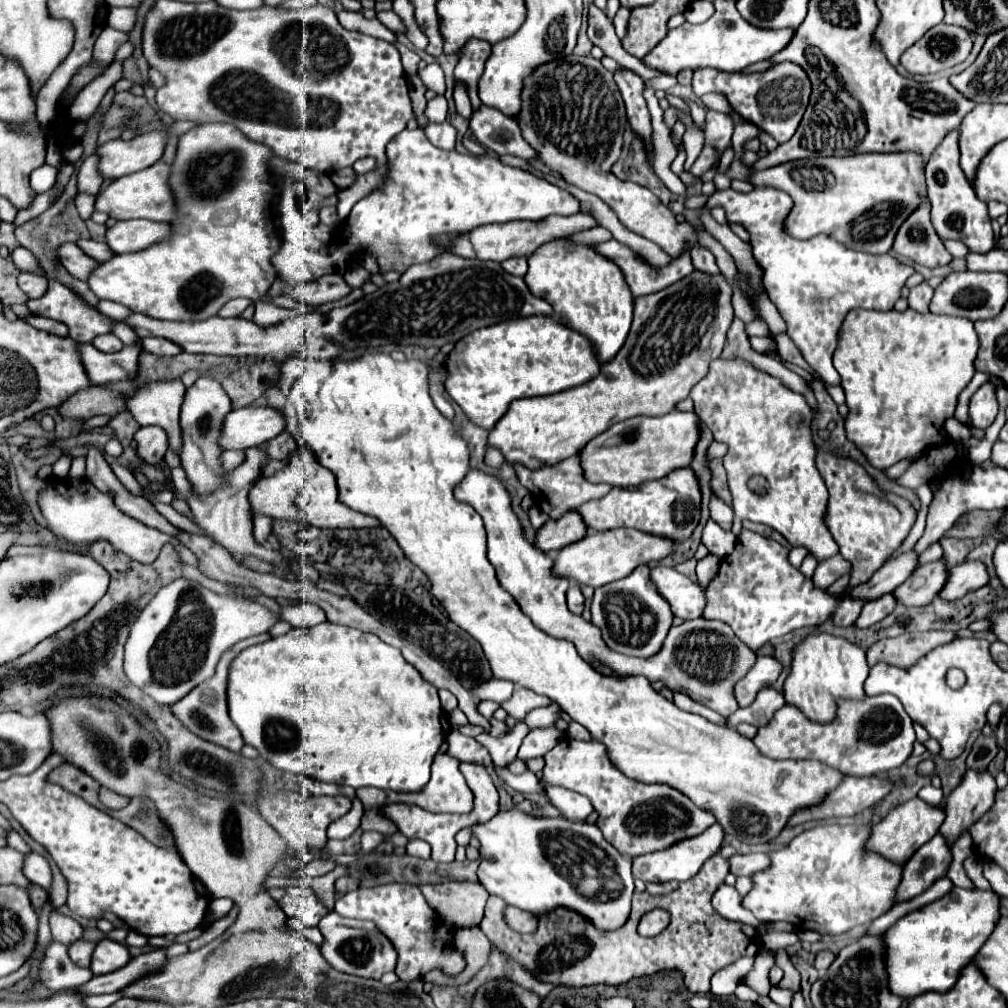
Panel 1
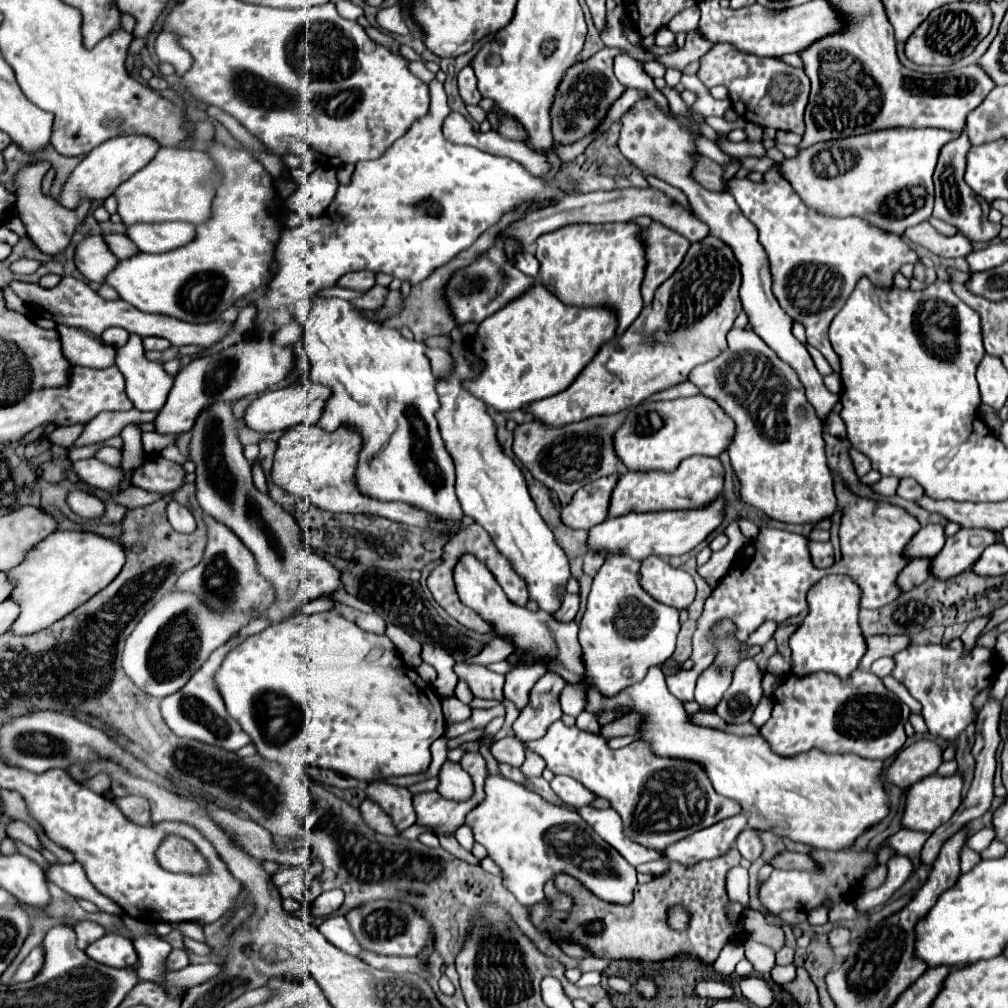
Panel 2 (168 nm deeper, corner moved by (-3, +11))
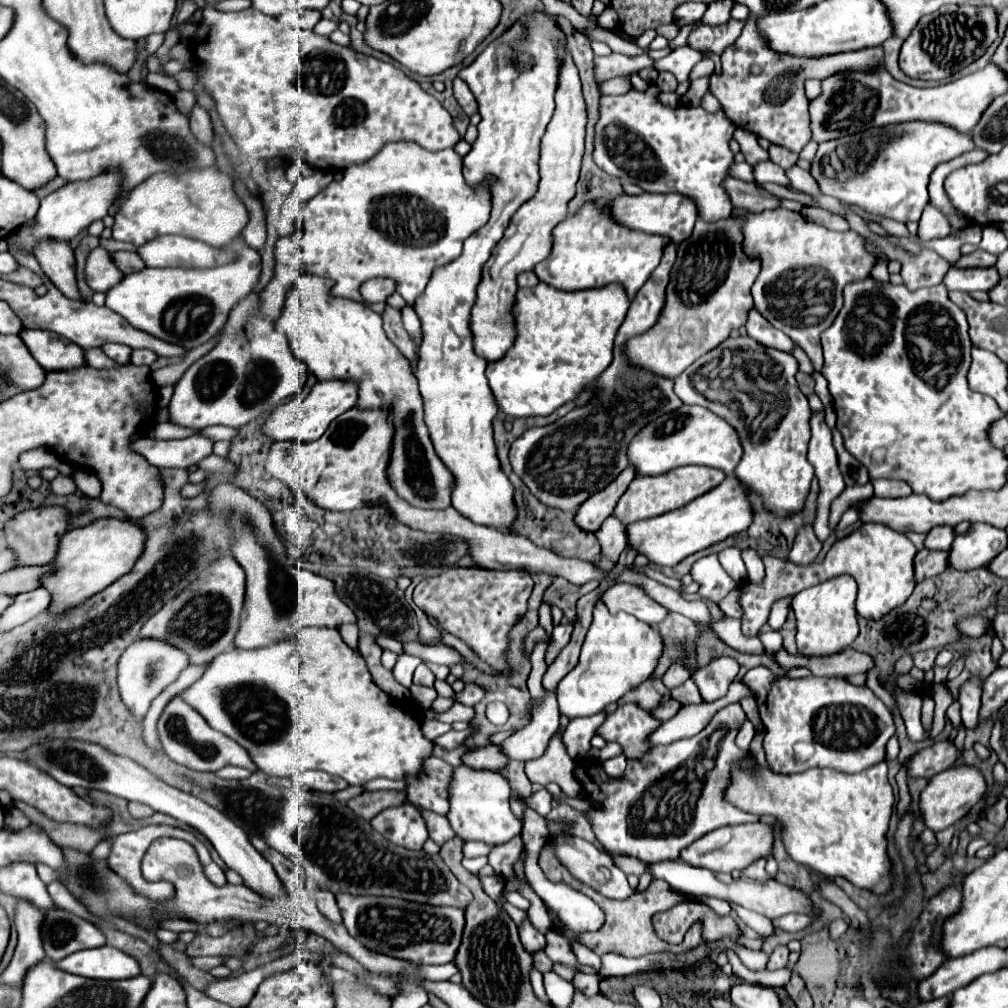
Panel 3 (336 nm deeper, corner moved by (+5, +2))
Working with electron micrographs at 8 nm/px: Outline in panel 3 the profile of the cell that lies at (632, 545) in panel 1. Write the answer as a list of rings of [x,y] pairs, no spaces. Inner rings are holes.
[[[730,475],[724,479],[724,483],[708,491],[708,495],[702,495],[700,499],[694,499],[676,511],[628,525],[628,543],[634,545],[638,553],[644,553],[652,563],[674,567],[684,557],[746,531],[752,523],[752,517],[754,513],[748,499],[748,489],[740,479],[736,479],[736,475]]]

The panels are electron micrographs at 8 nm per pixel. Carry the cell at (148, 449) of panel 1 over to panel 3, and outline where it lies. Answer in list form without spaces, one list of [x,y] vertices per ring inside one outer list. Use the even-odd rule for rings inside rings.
[[[256,293],[246,295],[242,303],[230,311],[226,327],[222,329],[220,341],[214,345],[214,349],[208,351],[204,357],[200,357],[176,383],[174,395],[168,405],[170,421],[192,429],[204,429],[210,425],[226,425],[238,429],[270,413],[272,409],[282,405],[282,401],[288,401],[306,383],[306,363],[296,359],[296,355],[292,355],[288,337],[276,331],[274,321],[264,319],[258,313],[258,303],[260,297]]]

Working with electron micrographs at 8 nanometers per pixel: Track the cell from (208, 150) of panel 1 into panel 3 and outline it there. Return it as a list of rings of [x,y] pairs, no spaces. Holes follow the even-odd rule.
[[[242,237],[224,247],[238,253],[234,263],[212,269],[142,269],[126,275],[116,287],[106,293],[106,307],[122,315],[132,327],[142,329],[166,343],[194,349],[210,341],[226,323],[228,311],[246,297],[260,275],[260,255],[248,247]]]

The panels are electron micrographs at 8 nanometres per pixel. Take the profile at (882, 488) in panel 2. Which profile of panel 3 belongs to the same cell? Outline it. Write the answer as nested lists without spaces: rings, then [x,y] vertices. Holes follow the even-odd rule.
[[[850,507],[850,509],[844,511],[844,515],[840,517],[840,521],[838,521],[838,525],[836,525],[836,531],[846,529],[846,527],[850,527],[850,525],[856,523],[856,521],[858,521],[858,511],[856,511],[854,507]]]

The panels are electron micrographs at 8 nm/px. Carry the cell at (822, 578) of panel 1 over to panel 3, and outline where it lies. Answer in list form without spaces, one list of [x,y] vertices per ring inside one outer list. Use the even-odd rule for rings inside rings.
[[[806,525],[796,535],[794,547],[792,547],[788,559],[796,565],[810,565],[810,563],[814,563],[820,549],[822,549],[822,543],[820,543],[820,539],[816,539],[816,533],[814,533],[812,525]]]

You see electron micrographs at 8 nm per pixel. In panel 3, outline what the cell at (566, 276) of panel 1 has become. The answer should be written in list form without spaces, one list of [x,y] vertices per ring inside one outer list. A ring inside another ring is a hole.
[[[596,199],[596,203],[584,203],[584,207],[580,207],[574,217],[562,221],[552,235],[554,245],[550,257],[534,269],[540,281],[564,291],[622,283],[630,297],[636,295],[636,291],[658,267],[662,249],[670,243],[664,235],[650,235],[624,227],[612,217],[608,201],[602,199]]]

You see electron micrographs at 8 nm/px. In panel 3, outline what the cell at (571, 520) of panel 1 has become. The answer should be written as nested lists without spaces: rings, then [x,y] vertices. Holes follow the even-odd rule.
[[[628,465],[616,481],[612,481],[606,489],[598,491],[596,495],[592,495],[590,499],[586,499],[584,505],[580,505],[578,513],[576,513],[576,521],[584,531],[598,531],[598,527],[602,525],[602,521],[612,515],[618,499],[624,495],[624,491],[628,489],[628,485],[632,483],[632,479],[636,477],[636,467]]]

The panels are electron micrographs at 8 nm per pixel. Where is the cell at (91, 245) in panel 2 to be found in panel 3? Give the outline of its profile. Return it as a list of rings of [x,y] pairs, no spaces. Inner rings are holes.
[[[96,247],[88,255],[84,273],[86,273],[86,281],[88,281],[90,289],[92,291],[102,291],[102,293],[112,289],[124,277],[122,271],[114,265],[110,253],[104,247]]]

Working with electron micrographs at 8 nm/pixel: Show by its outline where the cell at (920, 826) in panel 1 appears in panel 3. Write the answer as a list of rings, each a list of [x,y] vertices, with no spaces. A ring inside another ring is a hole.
[[[972,765],[950,767],[946,771],[942,771],[940,775],[932,777],[928,787],[922,791],[920,809],[922,809],[924,823],[932,831],[942,831],[942,829],[950,827],[956,821],[960,821],[984,797],[984,793],[986,793],[986,779],[980,773],[980,769],[976,769]]]

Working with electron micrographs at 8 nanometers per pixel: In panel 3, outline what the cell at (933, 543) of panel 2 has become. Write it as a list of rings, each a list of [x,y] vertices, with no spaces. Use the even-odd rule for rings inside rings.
[[[940,525],[940,527],[934,527],[928,535],[926,535],[926,547],[928,549],[950,549],[952,547],[952,539],[956,537],[954,533],[954,527],[948,527],[948,525]]]

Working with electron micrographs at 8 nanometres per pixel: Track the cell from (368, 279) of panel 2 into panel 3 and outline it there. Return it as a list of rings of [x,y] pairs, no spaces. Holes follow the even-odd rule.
[[[388,277],[370,279],[360,287],[360,293],[366,303],[378,303],[378,301],[384,303],[394,291],[396,291],[396,283],[392,283],[392,279],[388,279]]]

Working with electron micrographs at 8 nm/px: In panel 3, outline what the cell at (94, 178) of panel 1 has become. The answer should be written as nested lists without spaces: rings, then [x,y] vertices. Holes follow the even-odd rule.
[[[44,241],[36,247],[34,257],[38,259],[44,275],[64,293],[68,299],[82,299],[76,285],[76,261],[66,241]]]

